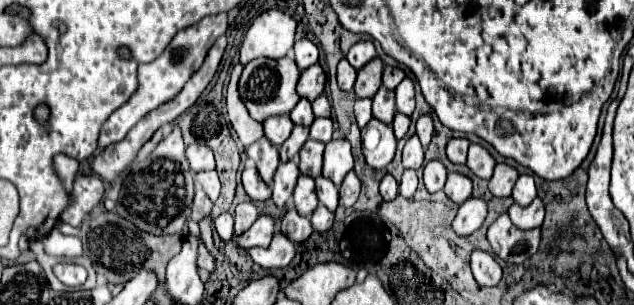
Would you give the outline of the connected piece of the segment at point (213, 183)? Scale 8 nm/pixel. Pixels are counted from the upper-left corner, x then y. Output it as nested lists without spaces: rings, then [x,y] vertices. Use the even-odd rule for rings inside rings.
[[[209,170],[209,172],[199,172],[197,174],[199,182],[203,184],[203,190],[207,192],[207,196],[215,202],[217,196],[219,196],[219,178],[217,178],[217,172],[215,170]]]

